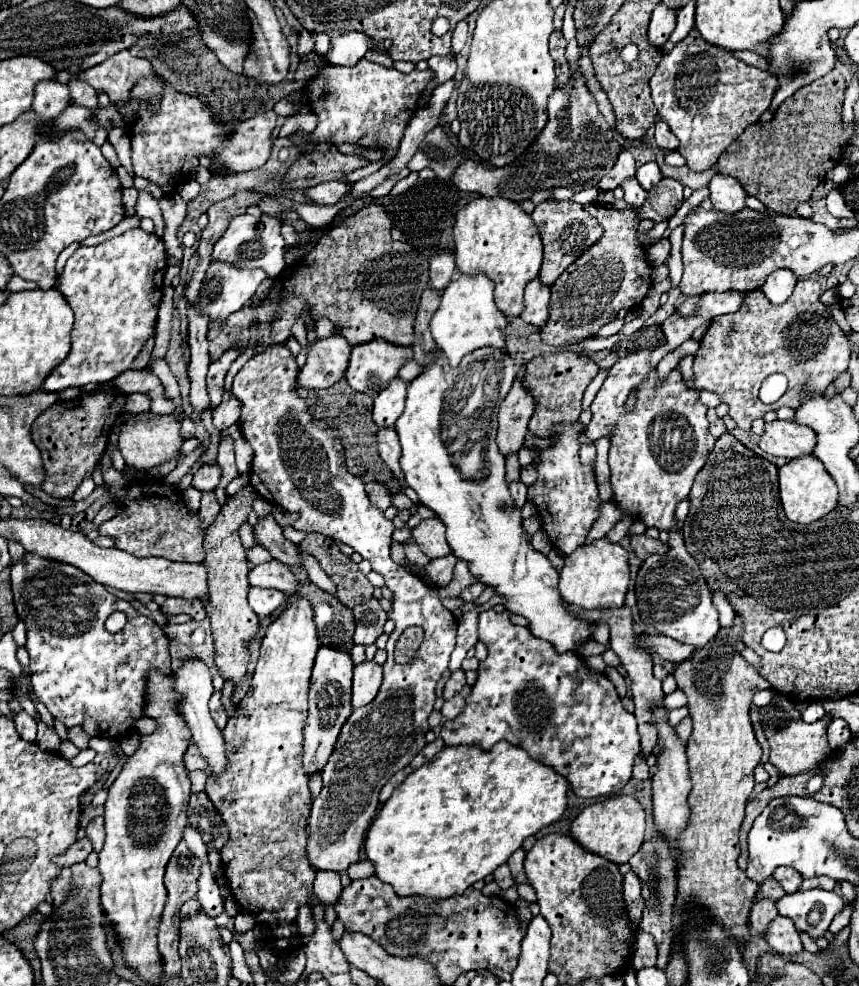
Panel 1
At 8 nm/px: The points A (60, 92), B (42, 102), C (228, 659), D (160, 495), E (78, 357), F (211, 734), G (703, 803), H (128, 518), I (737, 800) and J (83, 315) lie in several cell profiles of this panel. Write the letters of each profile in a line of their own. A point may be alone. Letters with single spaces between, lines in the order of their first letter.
A B
C
D H
E J
F
G I

